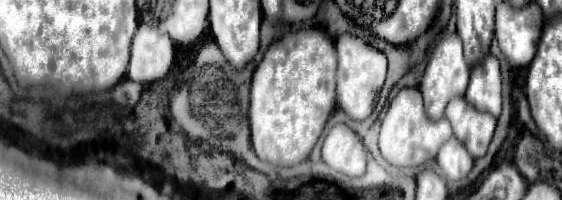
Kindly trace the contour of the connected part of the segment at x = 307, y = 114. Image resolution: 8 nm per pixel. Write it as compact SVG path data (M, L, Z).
M300 28L274 40L262 62L256 66L250 84L250 130L252 146L260 160L276 166L296 166L308 158L320 138L328 116L336 108L336 48L322 28Z

